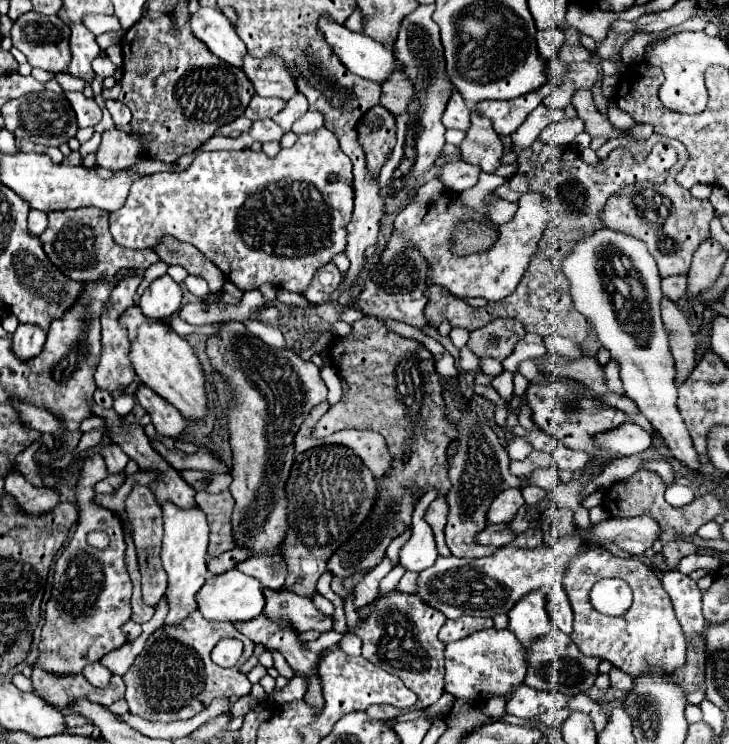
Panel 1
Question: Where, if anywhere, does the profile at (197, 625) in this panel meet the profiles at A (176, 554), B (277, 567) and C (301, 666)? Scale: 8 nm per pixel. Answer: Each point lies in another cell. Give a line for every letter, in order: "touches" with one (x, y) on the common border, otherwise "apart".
A: touches (182, 620)
B: apart
C: touches (244, 634)

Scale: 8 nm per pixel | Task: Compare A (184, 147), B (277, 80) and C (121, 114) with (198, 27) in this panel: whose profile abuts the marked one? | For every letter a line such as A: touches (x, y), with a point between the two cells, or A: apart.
A: touches (210, 50)
B: touches (242, 59)
C: apart

